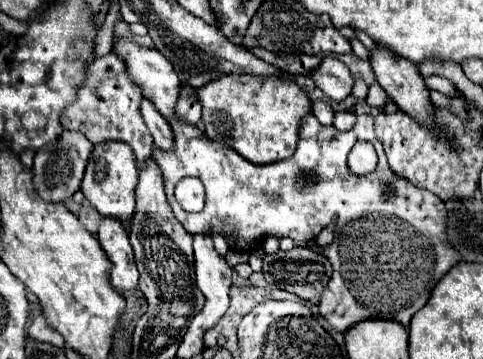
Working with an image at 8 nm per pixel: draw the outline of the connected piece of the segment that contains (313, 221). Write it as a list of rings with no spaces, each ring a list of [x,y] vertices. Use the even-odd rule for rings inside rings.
[[[120,38],[114,42],[114,52],[124,58],[132,80],[144,90],[158,112],[168,118],[174,130],[176,148],[164,152],[154,146],[152,156],[162,170],[172,212],[190,234],[222,234],[230,250],[250,252],[260,248],[268,236],[290,236],[296,244],[304,246],[322,228],[332,224],[334,240],[322,254],[332,262],[334,274],[322,292],[318,312],[334,330],[346,332],[364,318],[392,318],[408,328],[410,318],[428,302],[436,280],[460,262],[460,254],[444,238],[444,202],[390,170],[384,148],[374,134],[372,116],[360,114],[352,130],[338,132],[334,126],[322,126],[314,114],[306,114],[300,124],[294,156],[260,166],[248,162],[234,148],[210,140],[196,126],[188,126],[176,118],[174,104],[180,94],[180,80],[172,64],[158,50],[140,48],[130,38]],[[356,140],[372,142],[380,160],[372,174],[360,178],[352,176],[346,166],[346,156]],[[300,172],[316,174],[318,182],[300,190],[296,186]],[[186,176],[200,178],[206,188],[206,206],[202,212],[190,214],[174,198],[176,182]],[[384,184],[394,188],[394,198],[384,200]]]

